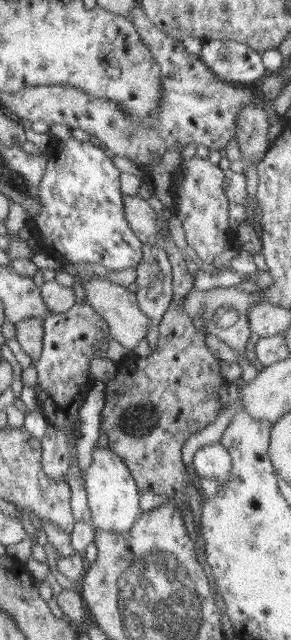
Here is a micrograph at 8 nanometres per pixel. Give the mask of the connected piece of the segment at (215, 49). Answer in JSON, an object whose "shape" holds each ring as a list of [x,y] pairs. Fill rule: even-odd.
{"shape":[[[209,40],[202,45],[200,59],[219,79],[239,85],[255,85],[267,76],[262,54],[235,40]]]}

